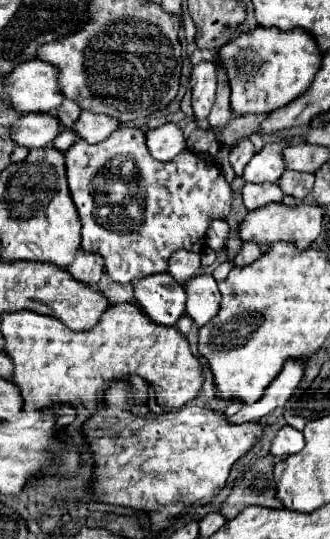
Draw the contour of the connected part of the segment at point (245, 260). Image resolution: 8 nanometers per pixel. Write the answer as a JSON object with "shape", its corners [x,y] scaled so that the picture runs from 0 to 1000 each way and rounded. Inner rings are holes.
{"shape":[[[752,449],[752,453],[739,453],[733,464],[715,471],[709,494],[752,494],[752,490],[776,486],[788,475],[794,475],[794,456]]]}

